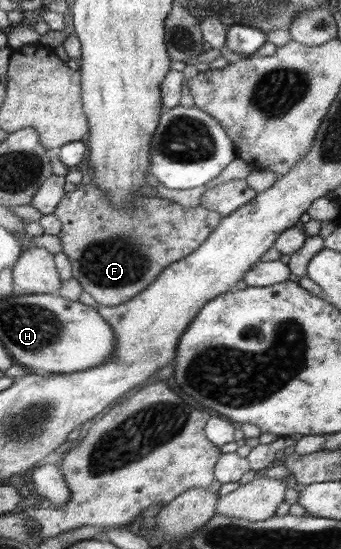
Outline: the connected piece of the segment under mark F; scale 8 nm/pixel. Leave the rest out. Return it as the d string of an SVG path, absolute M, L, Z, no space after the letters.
M89 182L66 192L53 215L60 222L58 238L70 262L72 278L101 306L127 302L169 264L191 254L219 224L218 212L197 205L185 208L161 197L135 197L135 209L113 209L107 195Z

